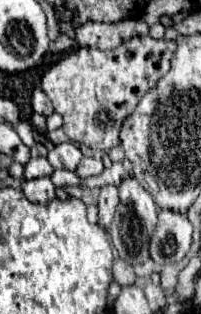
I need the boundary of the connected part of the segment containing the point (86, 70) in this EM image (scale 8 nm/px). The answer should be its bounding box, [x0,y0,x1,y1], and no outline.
[39,35,175,151]

